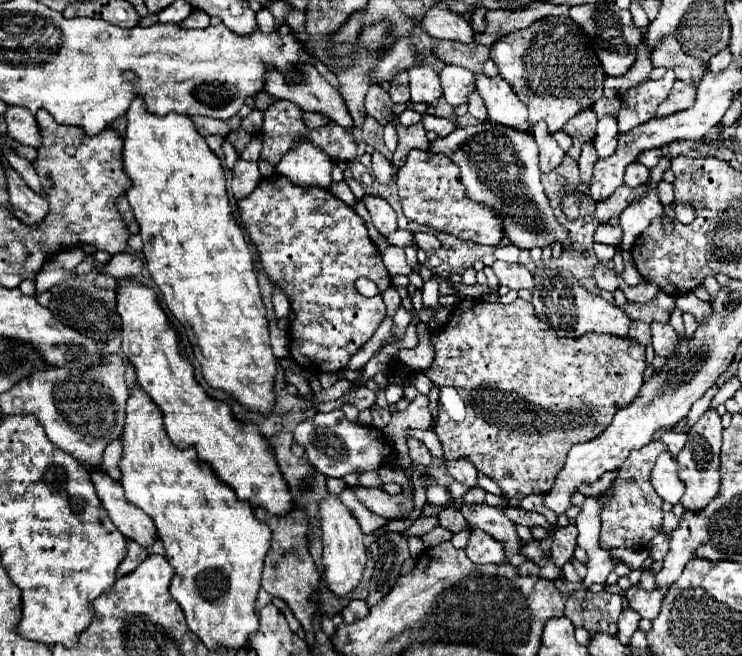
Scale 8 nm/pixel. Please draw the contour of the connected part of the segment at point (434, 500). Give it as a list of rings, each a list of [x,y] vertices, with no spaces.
[[[442,485],[426,487],[426,499],[428,499],[428,505],[436,505],[436,507],[444,507],[454,501],[448,487],[442,487]]]

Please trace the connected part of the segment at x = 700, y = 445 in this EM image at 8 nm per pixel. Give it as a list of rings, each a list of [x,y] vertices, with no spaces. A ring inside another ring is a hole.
[[[710,407],[698,423],[688,431],[688,443],[686,447],[678,453],[678,475],[684,481],[684,495],[680,503],[686,507],[686,511],[700,511],[718,495],[720,487],[720,445],[722,445],[722,425],[720,425],[720,415],[716,413],[714,407]]]

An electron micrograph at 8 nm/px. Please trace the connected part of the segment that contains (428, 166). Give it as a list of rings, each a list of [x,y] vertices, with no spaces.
[[[414,149],[406,163],[398,169],[396,187],[404,215],[420,225],[428,225],[460,239],[492,247],[504,239],[500,217],[494,215],[492,209],[486,209],[486,205],[470,201],[460,181],[458,165],[452,163],[446,155],[430,155],[426,151]]]

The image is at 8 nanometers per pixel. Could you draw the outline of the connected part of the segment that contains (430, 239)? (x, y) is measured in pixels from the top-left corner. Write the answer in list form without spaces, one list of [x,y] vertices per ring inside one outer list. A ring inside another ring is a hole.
[[[416,231],[414,233],[414,243],[424,249],[424,251],[436,251],[440,247],[440,241],[434,239],[434,235],[430,233],[422,233],[422,231]]]

